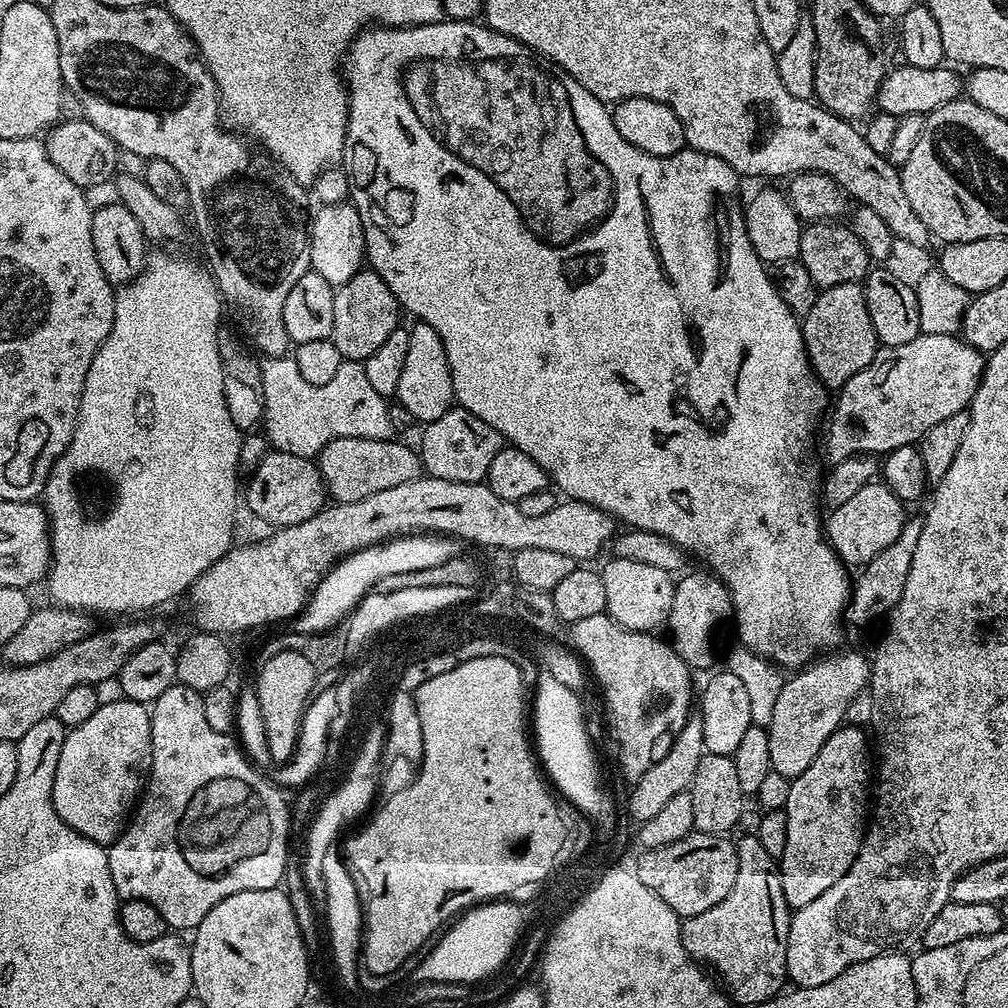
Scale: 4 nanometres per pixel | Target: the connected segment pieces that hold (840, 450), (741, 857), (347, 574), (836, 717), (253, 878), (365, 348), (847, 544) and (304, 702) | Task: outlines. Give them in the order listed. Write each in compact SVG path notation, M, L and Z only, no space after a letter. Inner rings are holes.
M921 332L914 342L893 348L881 347L870 366L866 366L866 370L858 370L858 374L839 389L837 396L840 397L837 400L835 397L827 417L828 437L824 440L824 452L829 461L835 462L851 456L887 454L898 450L898 446L916 444L928 433L930 426L938 426L938 422L950 418L950 414L958 414L971 405L981 375L982 353L956 334Z
M755 834L737 839L735 846L738 878L734 878L730 894L718 906L687 917L680 925L680 937L686 952L697 964L707 966L719 977L735 1003L737 1000L740 1004L762 1006L781 995L789 983L786 942L792 912L782 894L777 857L766 854Z
M413 534L345 556L322 577L320 585L313 590L300 615L295 617L295 631L317 633L334 628L375 589L378 582L382 582L382 578L387 578L389 574L406 574L406 570L426 570L430 566L438 566L457 556L460 547L461 541L447 534Z
M848 652L833 660L809 662L783 681L781 693L774 704L773 717L768 725L772 771L786 777L797 776L814 762L814 754L822 750L826 738L845 723L844 715L852 699L870 684L870 660L860 652Z
M179 682L171 684L158 699L150 705L150 715L152 725L150 734L152 735L152 768L148 771L146 787L127 821L126 827L120 835L112 841L108 848L108 861L110 862L110 878L114 878L114 890L121 901L141 900L150 902L158 914L167 922L169 929L188 928L195 930L222 902L222 898L230 898L230 894L238 894L246 890L266 890L267 888L277 887L285 879L285 868L290 857L288 851L288 826L290 827L290 804L279 787L271 779L269 781L264 776L259 776L250 763L248 756L242 751L239 743L229 733L219 732L211 728L206 722L206 713L202 711L203 695L188 688Z
M361 270L354 274L354 278L350 278L350 282L339 285L334 291L334 326L330 339L334 346L338 346L338 354L342 354L345 360L362 362L370 358L370 354L374 354L374 350L378 350L382 342L386 342L386 337L394 329L401 327L400 316L402 317L402 309L394 294L390 294L390 286L386 286L386 282L382 282L376 272Z
M882 482L862 486L842 506L831 509L826 516L826 539L845 565L868 564L882 550L895 542L906 521L905 501L899 500Z
M294 652L278 653L259 665L260 673L256 676L254 687L258 703L262 708L267 759L276 766L288 764L295 753L299 738L300 723L303 722L304 710L314 696L318 673L309 659Z

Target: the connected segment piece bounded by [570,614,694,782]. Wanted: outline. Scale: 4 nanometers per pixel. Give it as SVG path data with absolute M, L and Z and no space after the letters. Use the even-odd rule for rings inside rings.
M594 614L591 618L582 618L582 622L574 622L570 626L570 632L572 632L571 647L575 649L594 677L598 692L604 695L608 732L616 743L620 772L628 782L634 782L642 778L642 774L646 774L646 770L650 770L654 762L662 762L662 758L666 758L666 750L674 746L674 738L678 738L682 726L686 726L691 713L688 711L691 708L693 711L694 708L693 673L688 663L678 655L667 639L659 640L659 635L651 632L626 630L607 614Z

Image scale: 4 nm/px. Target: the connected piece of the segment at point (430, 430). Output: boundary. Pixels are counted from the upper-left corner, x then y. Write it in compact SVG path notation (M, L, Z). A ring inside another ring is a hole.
M459 406L449 408L446 414L442 414L442 418L427 421L423 428L424 433L420 436L420 444L418 443L420 463L423 471L434 480L449 480L463 484L481 483L487 477L490 462L494 462L498 450L506 444L504 437L498 434L498 430L494 430L494 426L489 426L488 423L482 422L482 418L470 414L470 410Z

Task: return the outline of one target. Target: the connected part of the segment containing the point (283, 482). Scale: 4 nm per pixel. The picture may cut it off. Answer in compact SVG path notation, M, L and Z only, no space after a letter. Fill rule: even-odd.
M275 450L269 451L260 459L260 463L251 469L248 480L248 508L264 524L272 524L273 529L298 526L306 518L314 518L326 507L326 489L320 476L319 467L309 457L298 454L286 454Z

